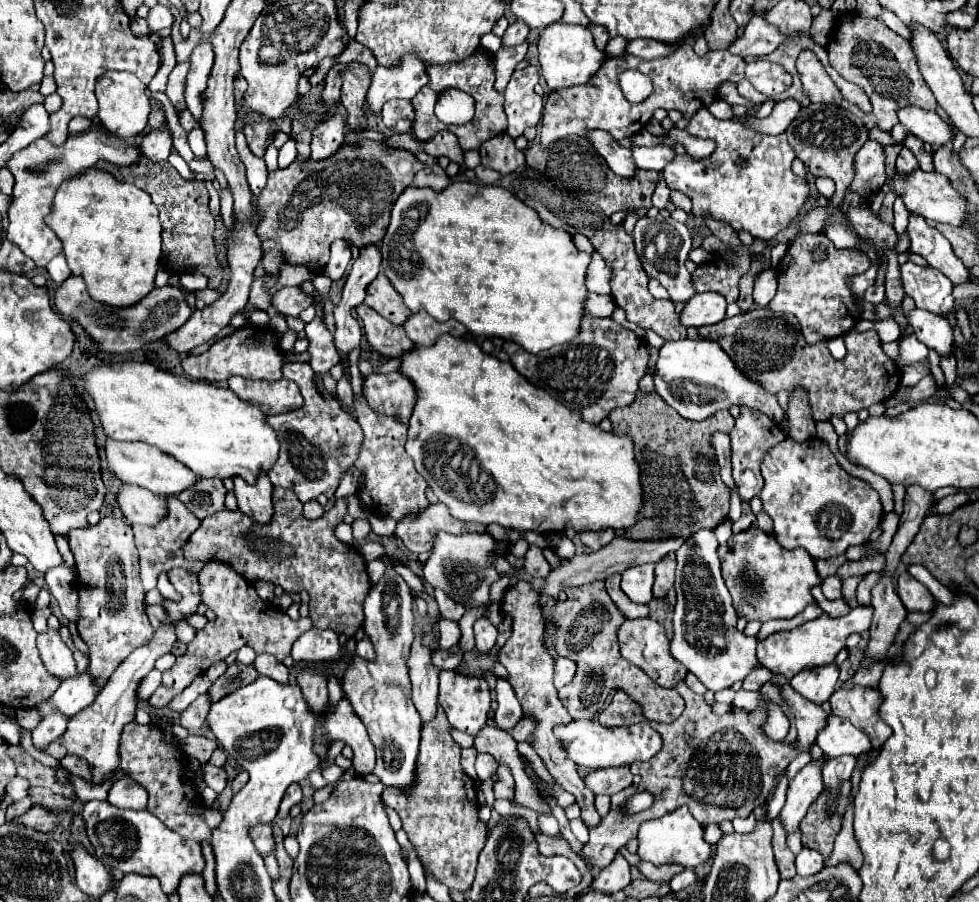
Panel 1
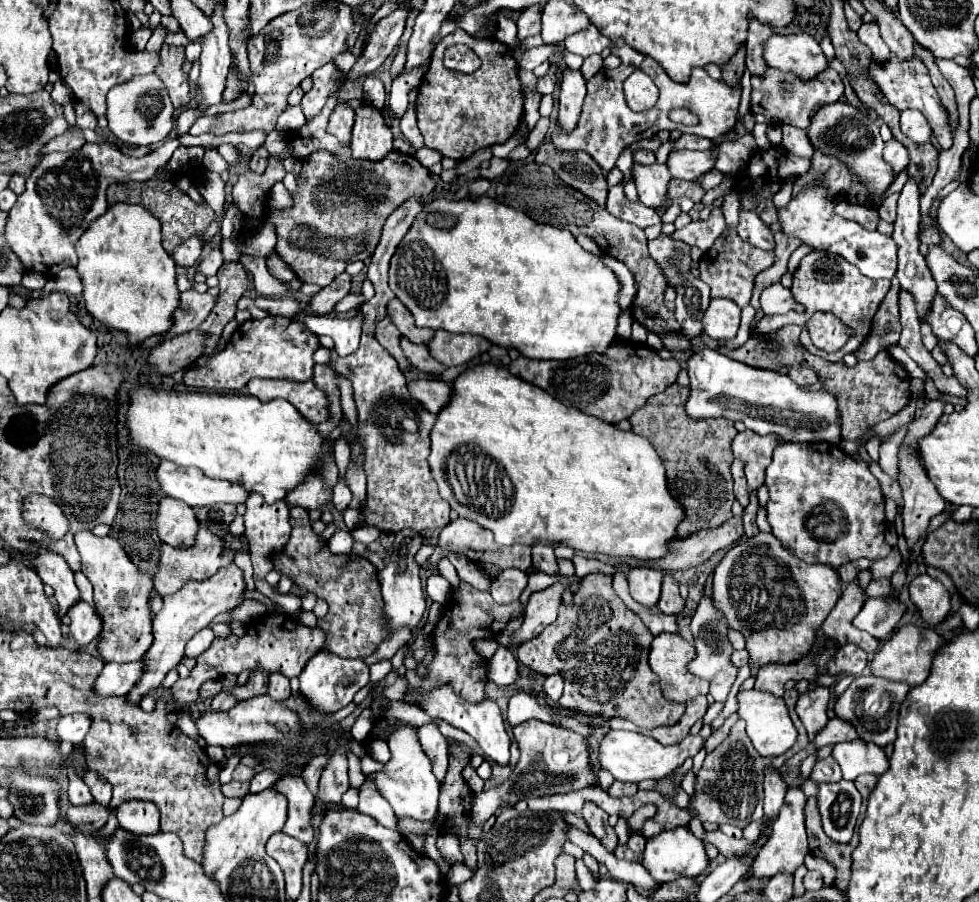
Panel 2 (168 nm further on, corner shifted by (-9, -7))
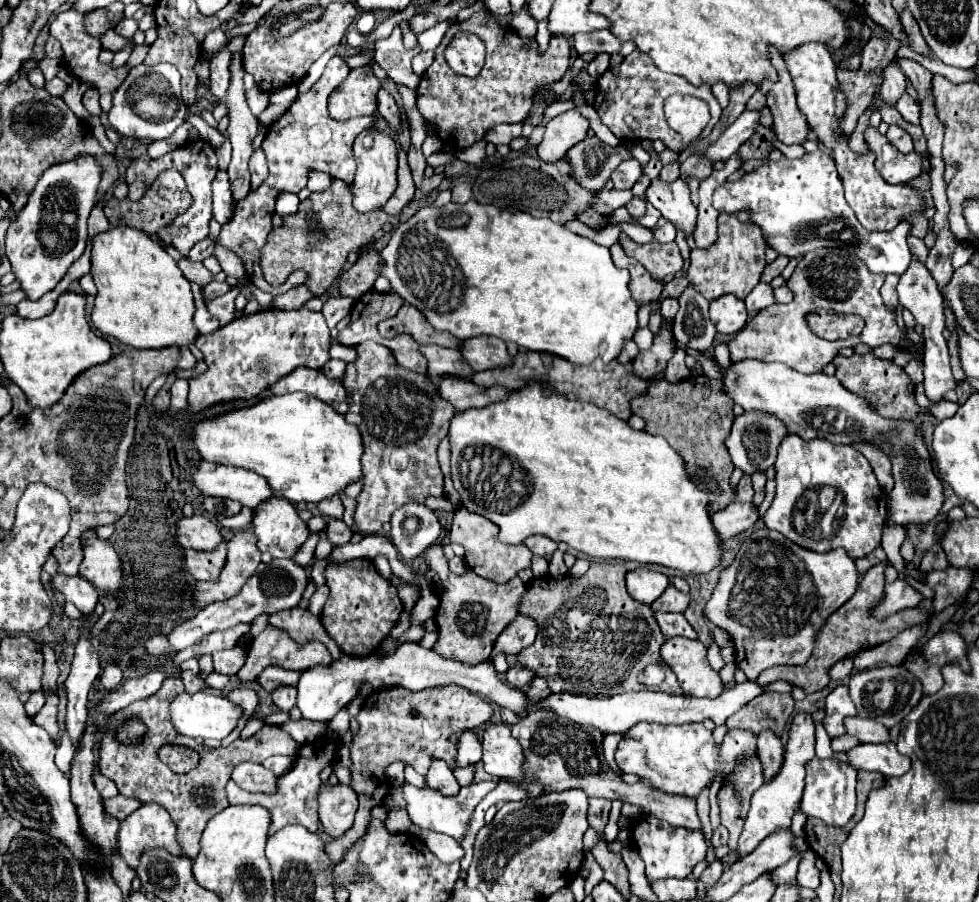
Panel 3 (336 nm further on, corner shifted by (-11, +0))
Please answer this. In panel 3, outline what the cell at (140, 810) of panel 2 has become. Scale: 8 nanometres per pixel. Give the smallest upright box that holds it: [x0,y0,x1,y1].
[118,804,184,870]

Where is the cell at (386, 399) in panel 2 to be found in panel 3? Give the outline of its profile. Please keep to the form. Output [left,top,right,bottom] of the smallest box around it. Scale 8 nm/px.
[344,342,456,534]

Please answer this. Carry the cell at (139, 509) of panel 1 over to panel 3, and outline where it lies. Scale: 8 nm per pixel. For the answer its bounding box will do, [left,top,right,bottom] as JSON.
[178,516,224,550]

